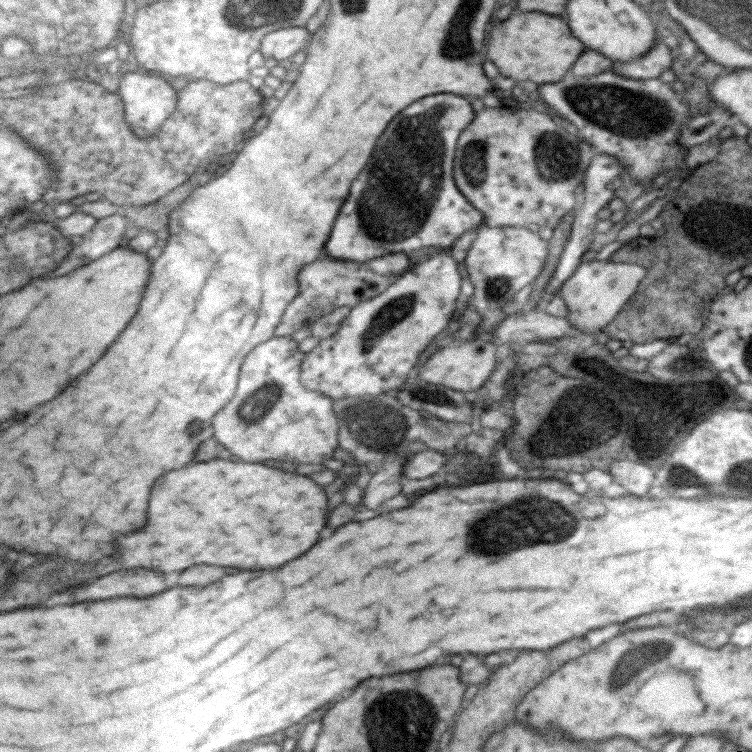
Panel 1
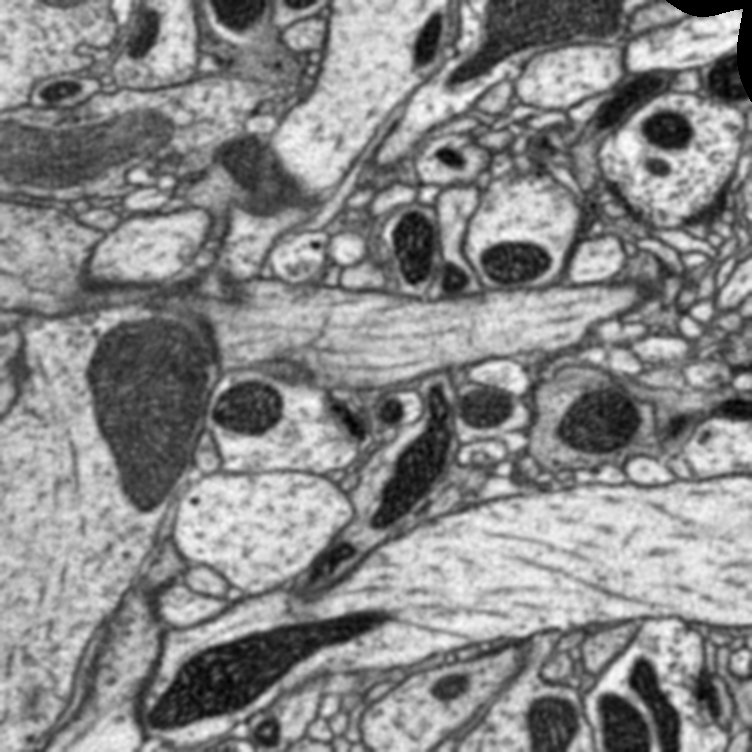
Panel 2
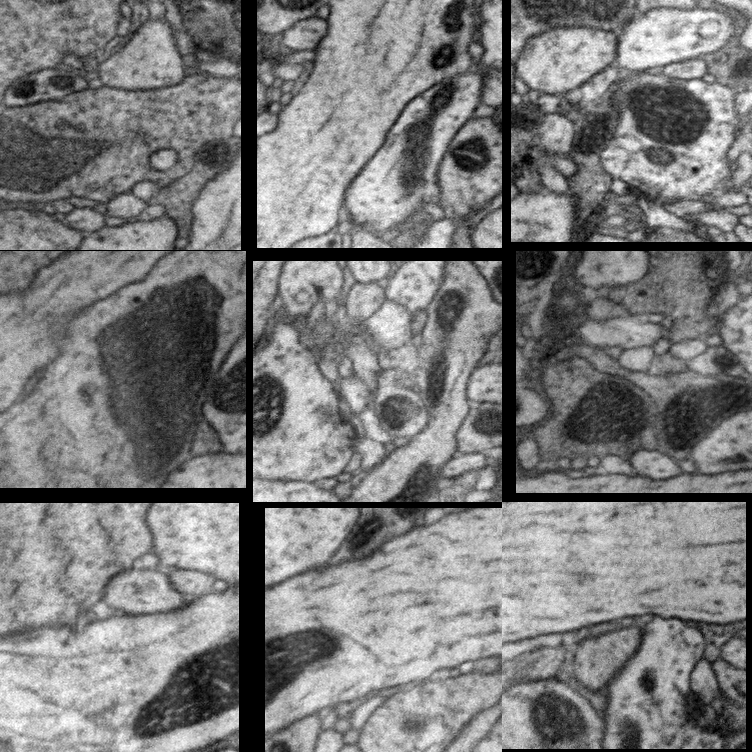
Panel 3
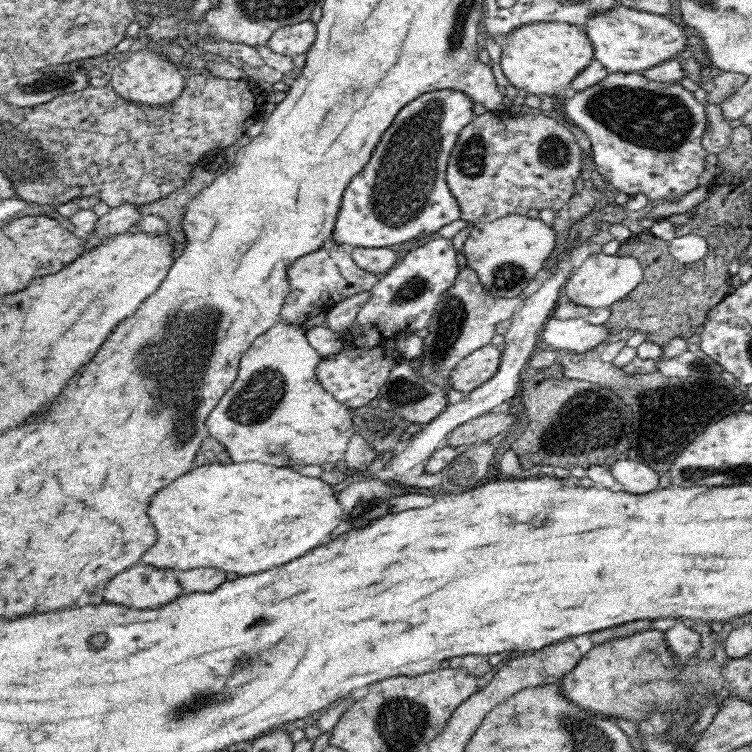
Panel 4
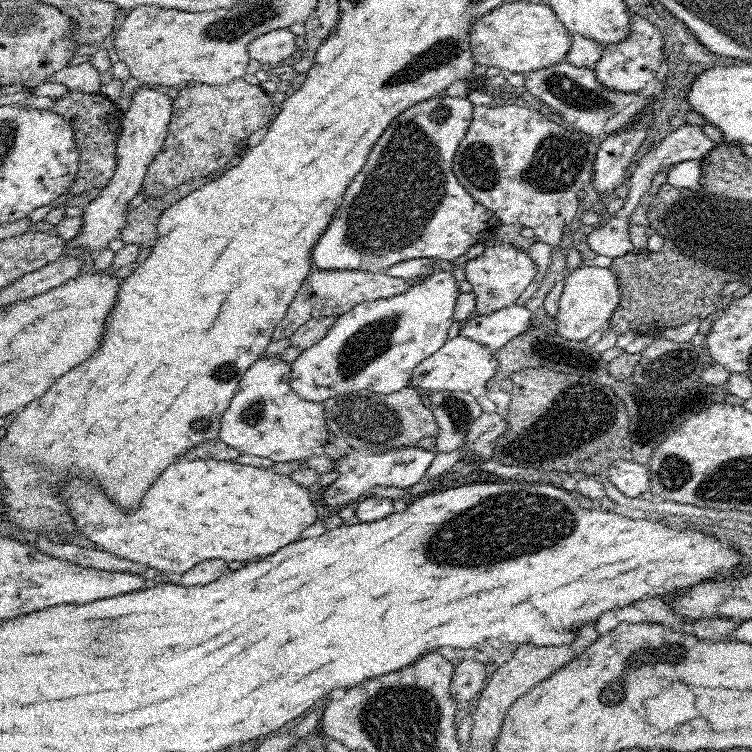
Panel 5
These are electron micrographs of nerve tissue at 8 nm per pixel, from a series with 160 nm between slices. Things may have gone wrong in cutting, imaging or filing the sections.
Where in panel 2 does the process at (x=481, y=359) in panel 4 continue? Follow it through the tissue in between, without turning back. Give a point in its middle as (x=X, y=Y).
(x=505, y=374)

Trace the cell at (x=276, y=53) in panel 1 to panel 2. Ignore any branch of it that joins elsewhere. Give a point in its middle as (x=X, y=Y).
(x=308, y=35)

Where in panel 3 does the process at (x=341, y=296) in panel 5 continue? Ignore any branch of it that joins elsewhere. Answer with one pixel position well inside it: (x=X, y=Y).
(x=313, y=275)

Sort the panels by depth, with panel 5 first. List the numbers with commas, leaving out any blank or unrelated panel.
5, 1, 4, 3, 2

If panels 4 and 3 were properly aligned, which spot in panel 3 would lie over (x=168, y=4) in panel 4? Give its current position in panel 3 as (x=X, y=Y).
(x=158, y=3)

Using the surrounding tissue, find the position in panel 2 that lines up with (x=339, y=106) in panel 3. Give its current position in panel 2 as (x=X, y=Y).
(x=333, y=109)

